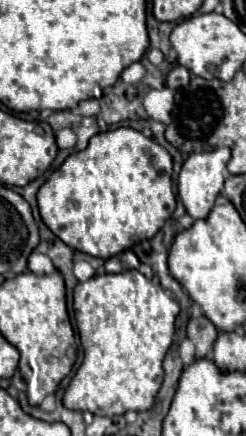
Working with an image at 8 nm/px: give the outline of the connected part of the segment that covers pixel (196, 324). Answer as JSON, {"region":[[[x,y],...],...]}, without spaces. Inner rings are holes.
{"region":[[[205,316],[191,318],[187,324],[187,338],[195,344],[195,358],[207,358],[217,338],[217,328]]]}

